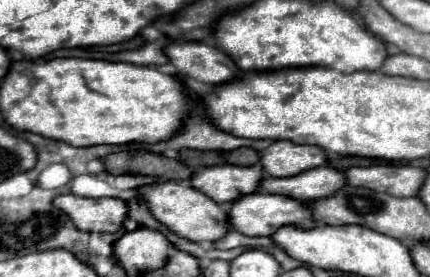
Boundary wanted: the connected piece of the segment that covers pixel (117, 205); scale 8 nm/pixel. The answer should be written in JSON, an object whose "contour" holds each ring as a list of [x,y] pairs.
{"contour":[[[69,193],[53,199],[53,205],[59,211],[65,211],[77,229],[89,233],[115,233],[127,219],[127,203],[113,197],[87,199]]]}

